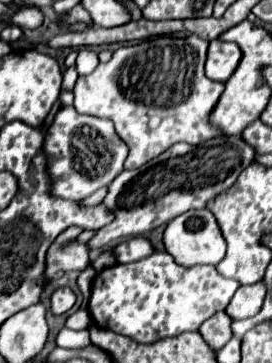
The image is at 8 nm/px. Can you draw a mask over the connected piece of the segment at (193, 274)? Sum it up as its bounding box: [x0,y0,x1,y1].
[89,251,239,343]

